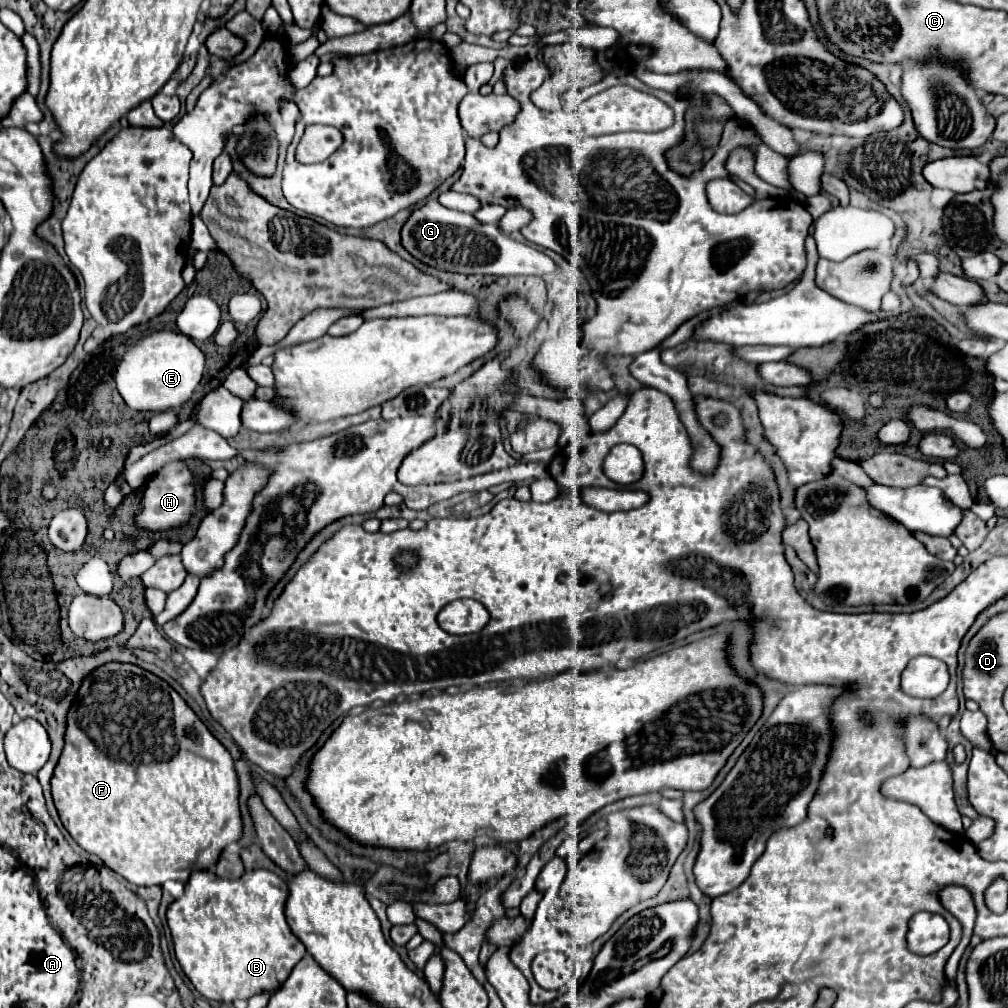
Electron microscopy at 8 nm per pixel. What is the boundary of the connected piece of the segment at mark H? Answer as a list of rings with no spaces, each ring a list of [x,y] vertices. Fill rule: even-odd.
[[[176,460],[158,470],[148,482],[142,496],[142,508],[136,516],[136,526],[140,530],[168,530],[172,526],[182,526],[194,510],[194,480],[186,462]]]

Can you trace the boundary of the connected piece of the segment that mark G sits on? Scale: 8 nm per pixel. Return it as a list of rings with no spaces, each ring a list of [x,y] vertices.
[[[430,200],[412,212],[412,216],[402,228],[402,244],[414,258],[448,272],[494,276],[544,276],[556,270],[552,258],[524,242],[514,240],[512,236],[502,234],[498,224],[482,224],[472,214],[444,208],[438,200]]]

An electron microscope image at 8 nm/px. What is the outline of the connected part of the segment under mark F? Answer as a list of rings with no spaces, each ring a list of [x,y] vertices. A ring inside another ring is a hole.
[[[106,664],[92,672],[82,684],[80,696],[74,700],[68,712],[68,730],[66,744],[60,756],[60,762],[52,776],[52,798],[64,828],[70,836],[90,854],[96,854],[106,866],[110,866],[116,874],[124,876],[128,882],[136,886],[162,886],[168,880],[176,880],[186,884],[194,870],[210,870],[224,852],[224,848],[242,838],[242,818],[240,818],[240,784],[234,768],[234,760],[228,750],[210,734],[210,730],[202,724],[202,720],[188,708],[188,704],[158,676],[132,666],[132,664]]]

